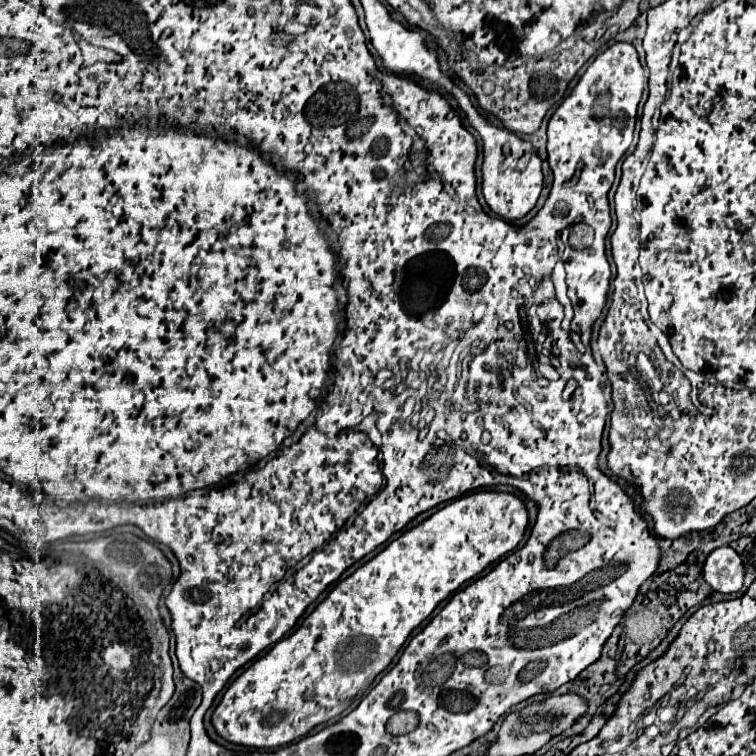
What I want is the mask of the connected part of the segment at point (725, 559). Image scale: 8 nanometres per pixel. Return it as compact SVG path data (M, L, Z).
M719 547L707 557L703 577L719 593L737 593L743 587L745 565L735 549Z

